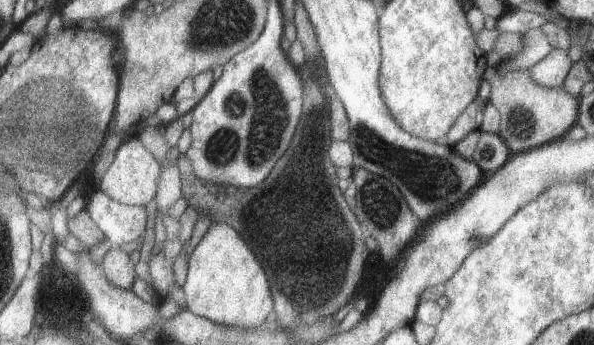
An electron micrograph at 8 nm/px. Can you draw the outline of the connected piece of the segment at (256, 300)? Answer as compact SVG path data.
M226 222L212 224L196 246L184 290L192 312L226 326L260 328L268 323L270 314L276 310L266 268L240 232Z

